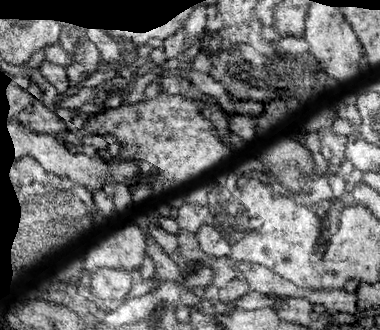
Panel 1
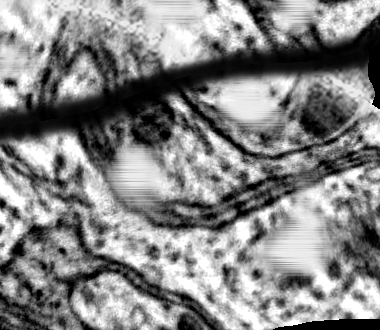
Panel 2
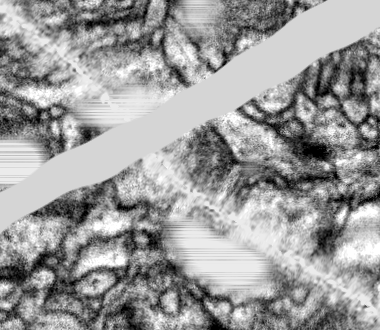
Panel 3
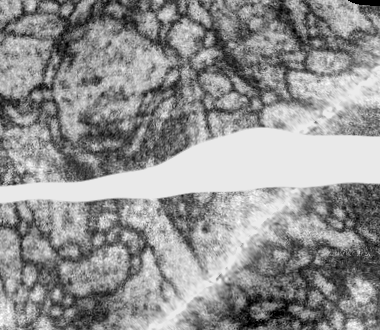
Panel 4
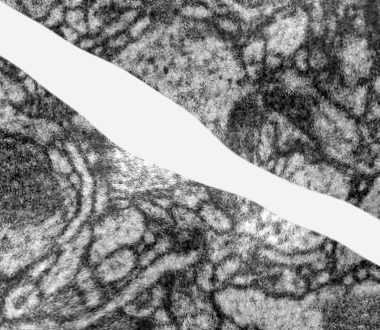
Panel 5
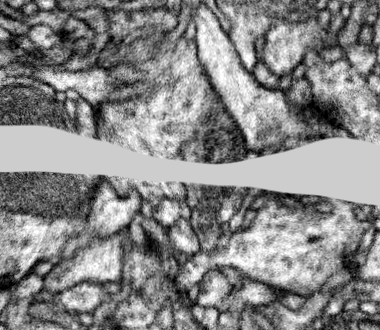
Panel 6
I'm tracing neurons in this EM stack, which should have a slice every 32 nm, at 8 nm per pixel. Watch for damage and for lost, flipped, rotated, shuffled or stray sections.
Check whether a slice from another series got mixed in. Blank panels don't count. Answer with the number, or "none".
2

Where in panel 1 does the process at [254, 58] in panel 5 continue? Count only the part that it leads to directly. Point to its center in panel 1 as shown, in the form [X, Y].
[245, 127]

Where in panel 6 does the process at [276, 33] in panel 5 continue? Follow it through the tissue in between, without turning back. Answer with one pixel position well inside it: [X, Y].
[286, 47]

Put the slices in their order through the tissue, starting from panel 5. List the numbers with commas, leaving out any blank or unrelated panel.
5, 1, 3, 6, 4

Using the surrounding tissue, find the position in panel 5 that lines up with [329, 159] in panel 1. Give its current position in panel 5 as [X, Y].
[371, 125]

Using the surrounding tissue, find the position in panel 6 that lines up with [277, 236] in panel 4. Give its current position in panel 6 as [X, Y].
[129, 75]

